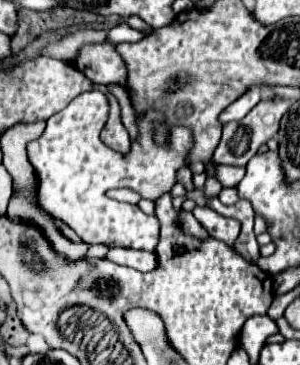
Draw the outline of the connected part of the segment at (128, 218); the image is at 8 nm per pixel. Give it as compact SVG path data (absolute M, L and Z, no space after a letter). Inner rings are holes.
M88 91L73 99L70 104L49 118L49 124L45 132L27 146L29 162L35 166L37 178L39 178L39 200L55 218L59 218L63 224L67 224L81 240L89 244L105 242L111 248L135 248L135 250L153 250L159 240L159 220L155 216L143 214L135 204L123 204L117 200L109 200L106 196L109 188L131 188L139 192L143 198L155 200L163 192L171 190L175 184L175 172L185 166L185 154L191 148L191 134L187 128L173 128L171 130L171 146L161 148L151 142L151 130L153 122L157 120L157 112L149 110L145 120L139 122L141 140L131 144L131 152L121 156L107 148L99 140L99 132L103 129L109 115L109 104L105 94L99 91Z

